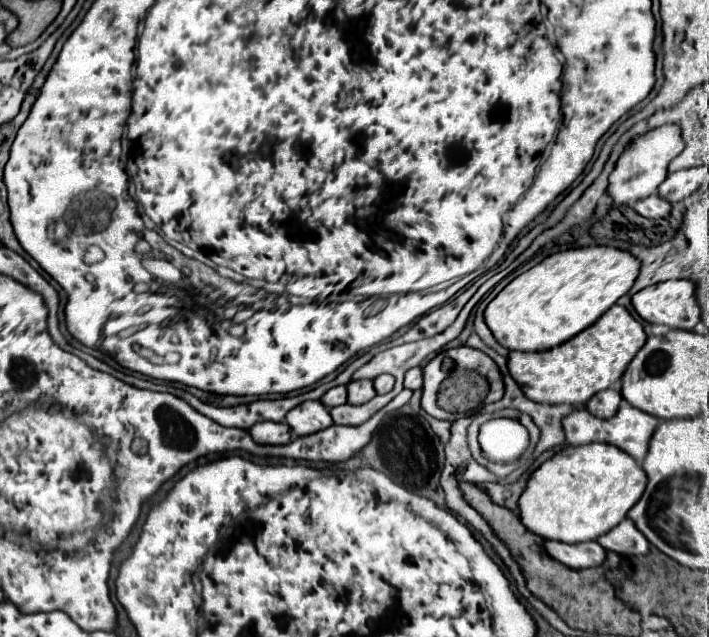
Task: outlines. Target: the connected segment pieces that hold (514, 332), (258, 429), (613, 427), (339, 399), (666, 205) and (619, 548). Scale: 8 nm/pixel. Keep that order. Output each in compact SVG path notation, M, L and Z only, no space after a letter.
M586 246L556 252L514 278L486 308L484 318L496 340L508 350L554 348L590 324L624 296L638 278L640 262L626 250Z
M258 422L248 432L252 434L254 442L258 444L278 446L278 444L286 444L292 440L290 426L284 422Z
M622 402L622 406L618 408L618 412L604 420L604 418L594 418L588 410L584 410L584 406L578 406L574 408L572 414L568 414L564 420L562 420L562 428L564 428L564 434L566 434L566 440L570 444L590 444L590 442L606 442L606 444L614 444L622 450L626 450L638 464L642 462L646 450L648 450L648 442L650 442L650 434L654 434L658 426L658 418L650 416L650 414L644 414L642 410Z
M336 386L336 388L330 388L322 398L322 404L326 408L334 408L334 406L340 406L340 404L346 404L346 386Z
M656 192L634 204L634 210L644 218L666 218L670 214L670 202L660 198Z
M624 518L614 530L602 534L598 538L598 544L606 550L626 556L642 556L650 550L650 542L646 540L646 536L642 536L642 532L634 526L630 518Z

